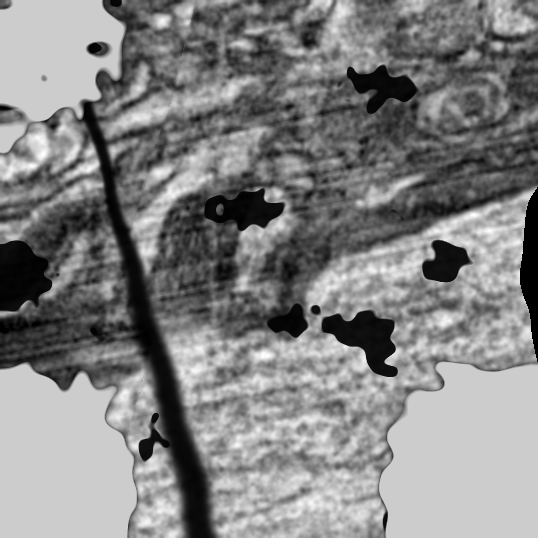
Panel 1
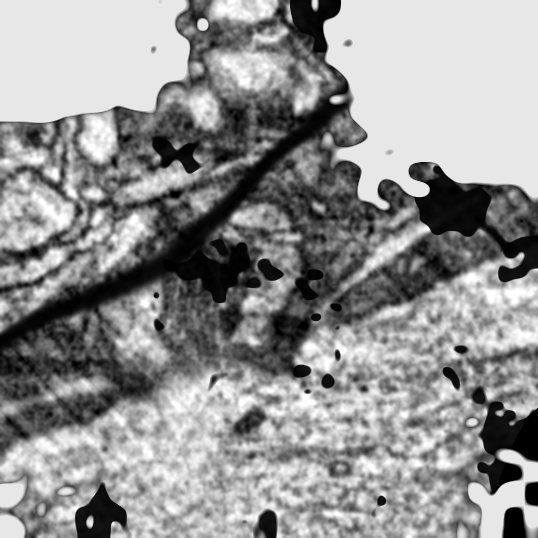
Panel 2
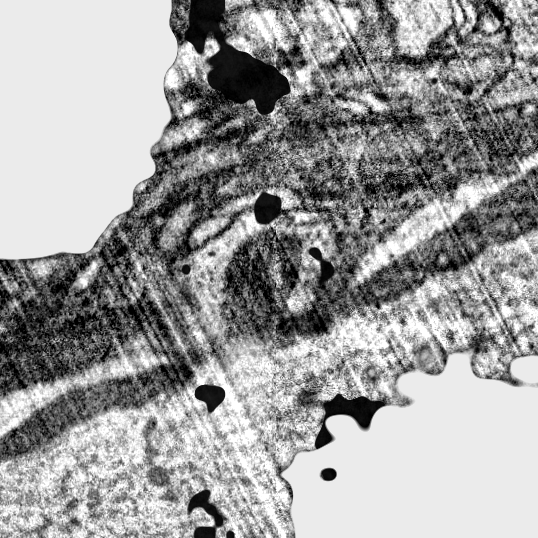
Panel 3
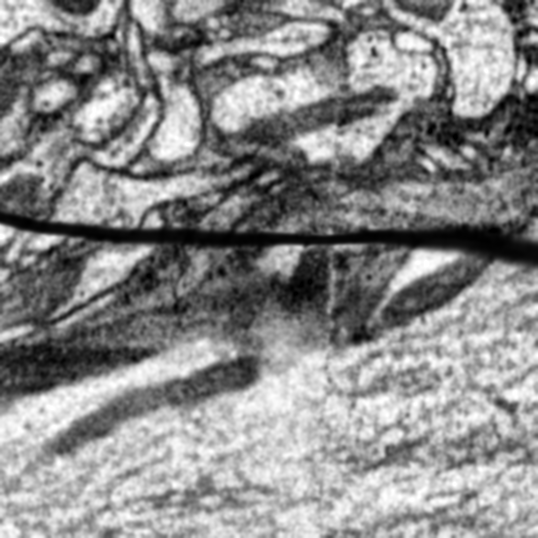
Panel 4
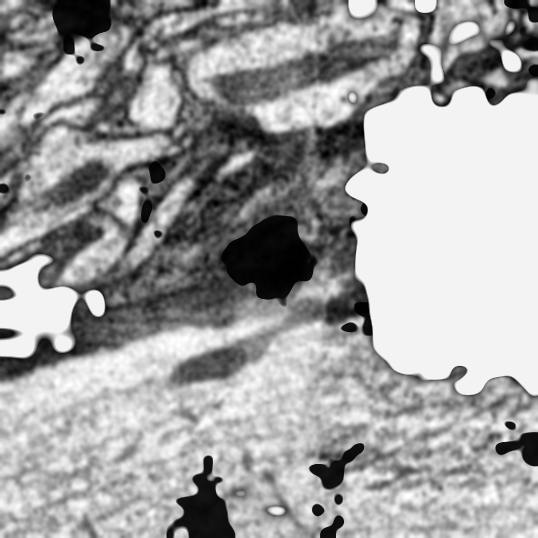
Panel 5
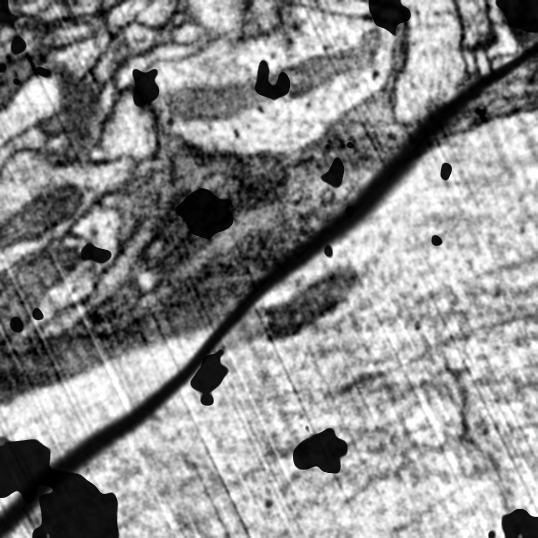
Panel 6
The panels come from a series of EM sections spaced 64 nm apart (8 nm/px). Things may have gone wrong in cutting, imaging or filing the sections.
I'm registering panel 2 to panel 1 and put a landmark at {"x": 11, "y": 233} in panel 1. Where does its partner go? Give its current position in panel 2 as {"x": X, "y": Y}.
{"x": 25, "y": 300}

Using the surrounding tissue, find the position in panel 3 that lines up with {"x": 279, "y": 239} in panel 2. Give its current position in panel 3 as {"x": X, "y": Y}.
{"x": 327, "y": 218}

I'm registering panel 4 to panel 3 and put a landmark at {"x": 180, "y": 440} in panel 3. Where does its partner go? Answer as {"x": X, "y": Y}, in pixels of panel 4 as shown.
{"x": 228, "y": 447}

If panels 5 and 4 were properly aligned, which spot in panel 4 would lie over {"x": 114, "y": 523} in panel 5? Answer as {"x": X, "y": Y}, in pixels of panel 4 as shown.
{"x": 134, "y": 537}

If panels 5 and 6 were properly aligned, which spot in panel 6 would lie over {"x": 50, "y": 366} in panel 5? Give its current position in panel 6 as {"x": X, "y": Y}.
{"x": 37, "y": 397}

